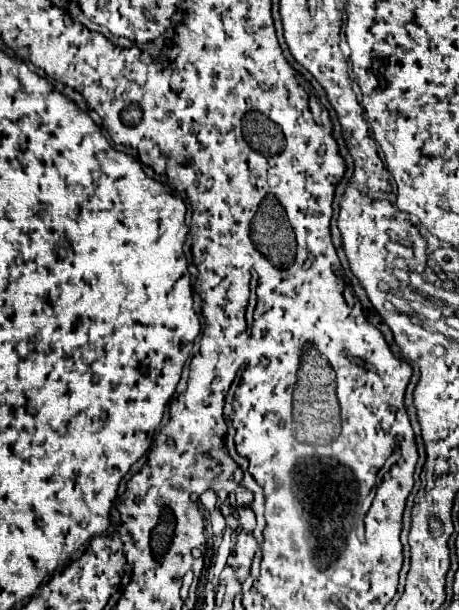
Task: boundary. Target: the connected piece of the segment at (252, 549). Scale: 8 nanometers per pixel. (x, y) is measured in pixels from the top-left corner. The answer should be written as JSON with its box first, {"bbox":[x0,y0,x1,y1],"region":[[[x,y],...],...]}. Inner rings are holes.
{"bbox":[232,531,258,565],"region":[[[242,531],[239,532],[241,538],[238,541],[238,533],[234,532],[232,536],[232,550],[234,552],[234,564],[244,565],[244,563],[251,564],[252,559],[258,550],[258,543],[252,533],[242,536]]]}

